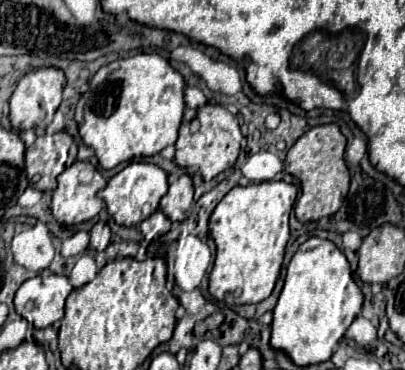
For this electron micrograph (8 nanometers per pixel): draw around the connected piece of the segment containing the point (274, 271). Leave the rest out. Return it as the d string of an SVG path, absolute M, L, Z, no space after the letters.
M268 180L268 182L248 184L248 186L234 186L214 208L214 212L210 216L210 238L216 244L216 260L214 260L214 268L210 272L210 294L218 302L222 302L226 306L258 304L272 294L274 284L280 276L284 248L290 238L288 216L296 202L296 194L298 194L298 190L294 184Z

